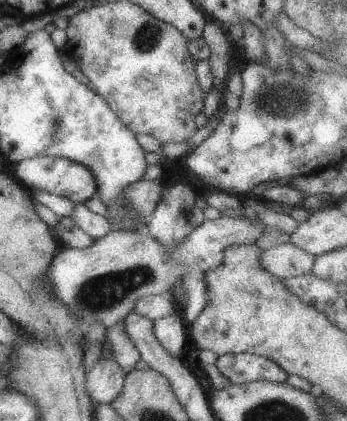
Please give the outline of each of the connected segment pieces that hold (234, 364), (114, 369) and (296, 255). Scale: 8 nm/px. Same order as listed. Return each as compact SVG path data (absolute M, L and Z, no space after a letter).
M226 353L219 356L215 365L237 385L252 381L286 383L288 376L273 360L252 353Z
M100 359L87 374L88 396L93 401L110 404L123 389L125 376L114 359Z
M284 243L268 250L261 250L260 262L263 269L285 281L290 277L311 273L315 256L294 243Z

